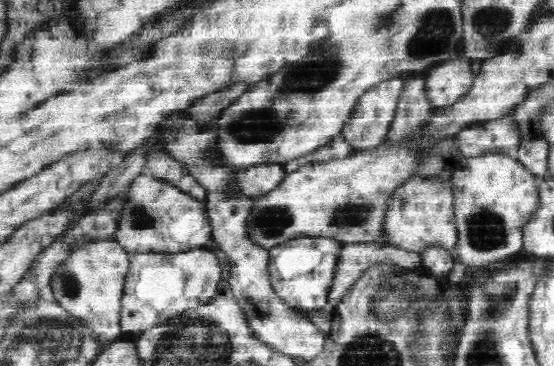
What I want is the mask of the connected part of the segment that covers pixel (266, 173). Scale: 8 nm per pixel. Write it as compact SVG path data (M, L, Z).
M261 163L244 168L240 187L245 194L260 196L271 192L286 175L283 163Z

